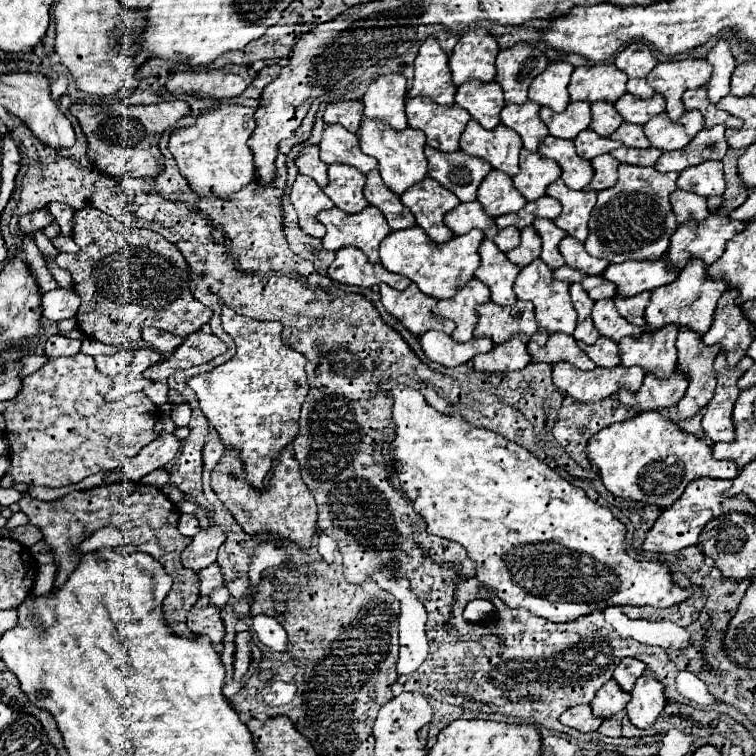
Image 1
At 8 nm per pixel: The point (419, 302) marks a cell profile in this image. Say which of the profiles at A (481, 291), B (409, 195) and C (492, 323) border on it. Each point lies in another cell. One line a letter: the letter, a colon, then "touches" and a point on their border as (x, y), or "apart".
A: touches (443, 317)
B: apart
C: apart

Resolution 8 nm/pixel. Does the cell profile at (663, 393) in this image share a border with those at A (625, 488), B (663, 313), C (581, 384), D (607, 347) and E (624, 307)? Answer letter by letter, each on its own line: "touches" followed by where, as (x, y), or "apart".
A: touches (656, 411)
B: apart
C: touches (630, 390)
D: apart
E: apart

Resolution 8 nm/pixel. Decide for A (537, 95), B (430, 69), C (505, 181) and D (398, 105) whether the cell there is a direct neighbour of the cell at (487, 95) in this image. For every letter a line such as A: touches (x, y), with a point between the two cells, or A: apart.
A: apart
B: touches (455, 95)
C: apart
D: apart

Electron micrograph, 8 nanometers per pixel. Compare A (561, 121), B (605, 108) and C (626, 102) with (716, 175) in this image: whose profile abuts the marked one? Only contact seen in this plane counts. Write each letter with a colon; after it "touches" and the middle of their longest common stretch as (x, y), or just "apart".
A: apart
B: apart
C: apart

